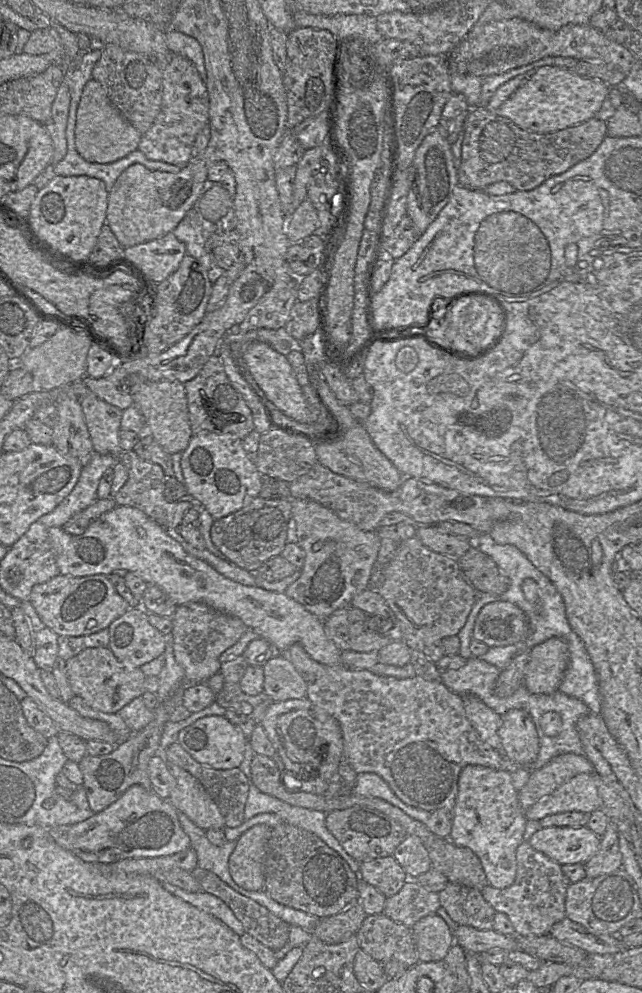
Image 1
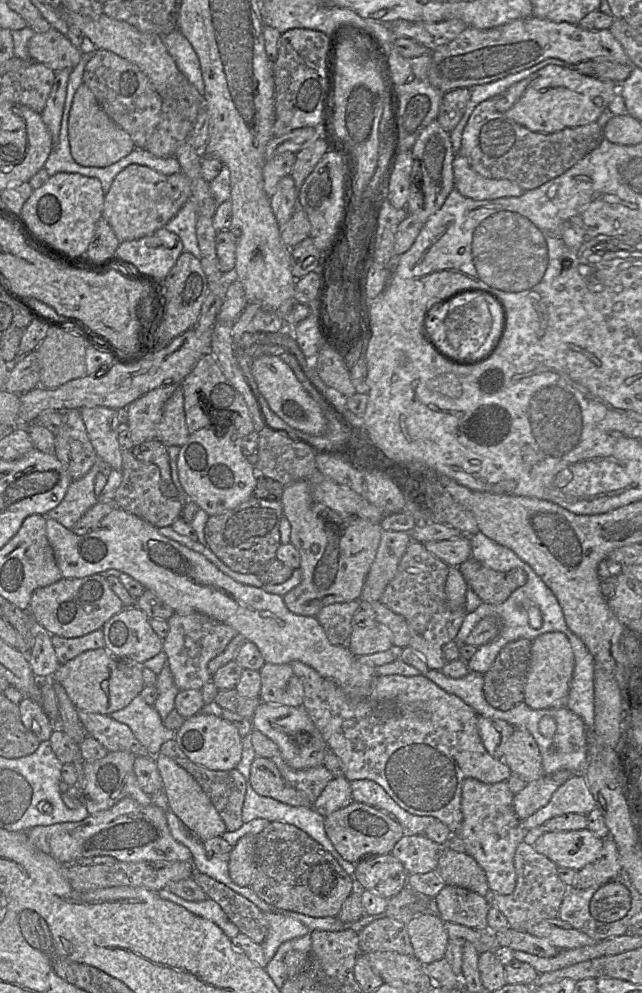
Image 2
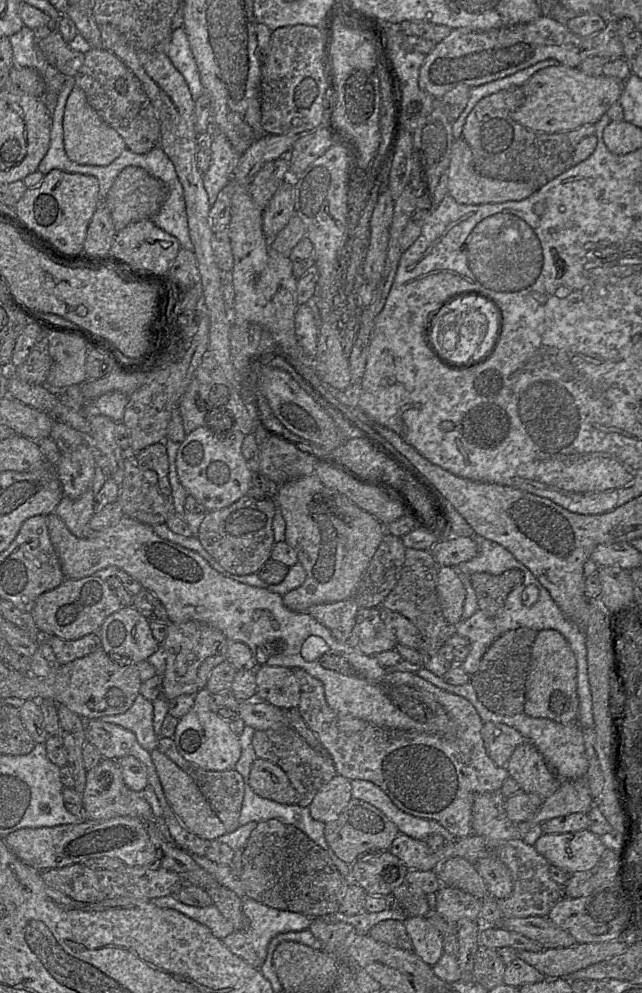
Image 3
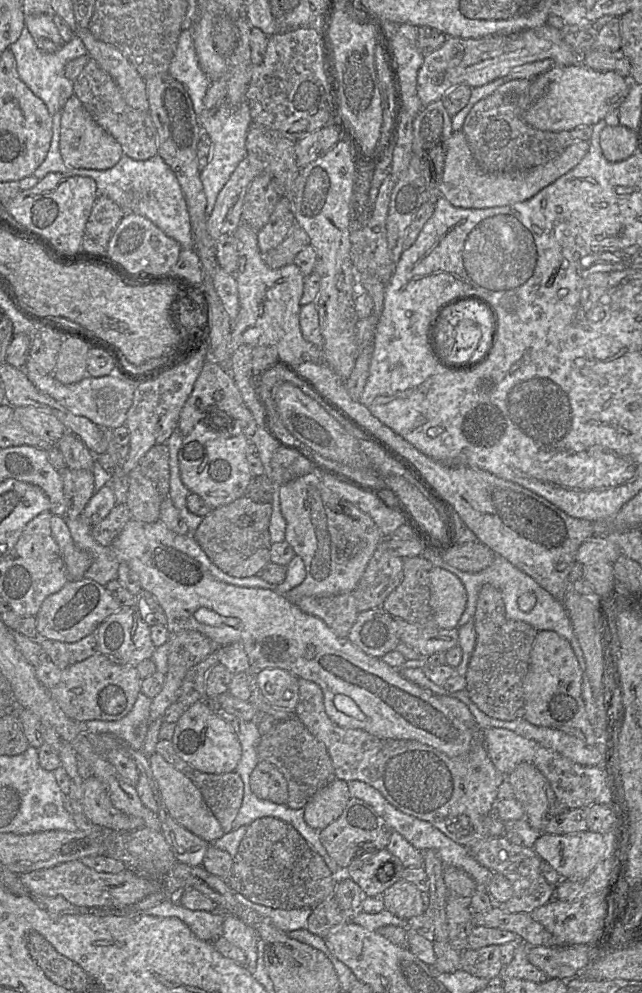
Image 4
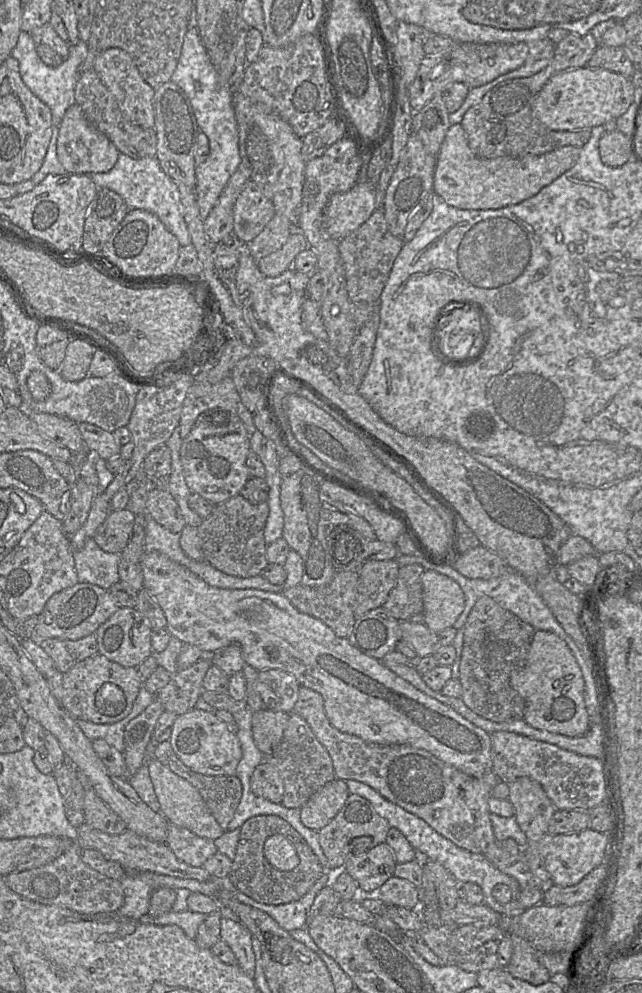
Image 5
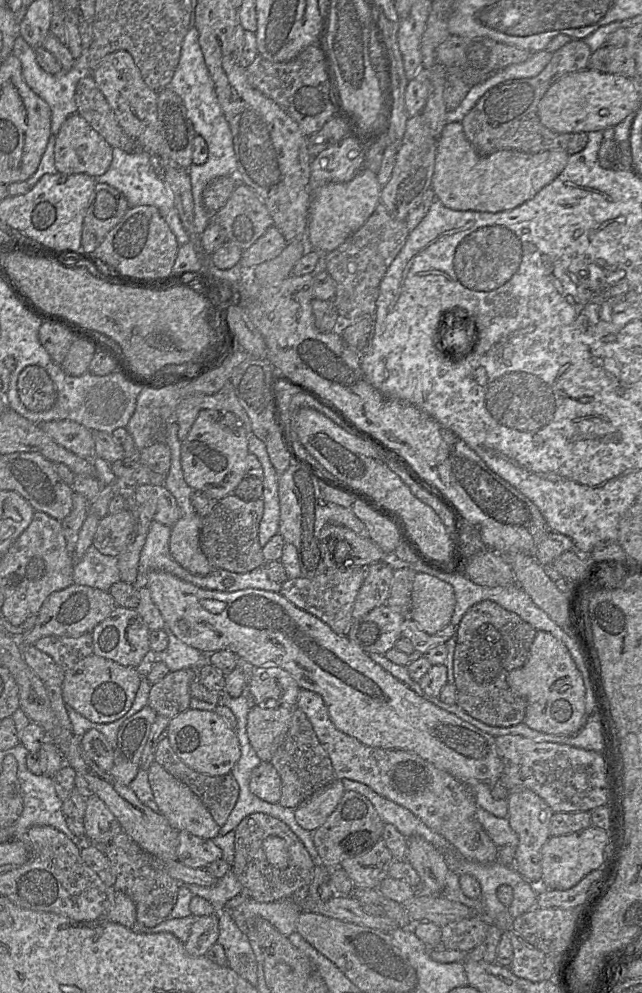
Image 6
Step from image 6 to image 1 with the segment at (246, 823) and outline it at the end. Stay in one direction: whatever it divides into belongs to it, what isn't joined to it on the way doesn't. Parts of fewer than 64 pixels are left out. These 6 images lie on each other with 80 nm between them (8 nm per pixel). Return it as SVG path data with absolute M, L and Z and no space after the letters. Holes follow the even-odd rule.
M281 823L271 829L271 835L267 842L266 856L264 860L264 886L262 891L264 891L274 901L319 918L333 916L344 911L350 905L359 900L359 879L359 873L354 873L347 862L336 851L327 846L325 842L313 833L288 823Z

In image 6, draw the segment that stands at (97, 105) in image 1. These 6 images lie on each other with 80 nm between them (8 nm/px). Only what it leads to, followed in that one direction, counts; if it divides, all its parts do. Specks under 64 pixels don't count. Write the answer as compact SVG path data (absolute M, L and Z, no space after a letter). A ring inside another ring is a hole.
M78 113L63 122L54 146L55 166L64 174L85 173L92 177L103 175L112 162L113 147Z

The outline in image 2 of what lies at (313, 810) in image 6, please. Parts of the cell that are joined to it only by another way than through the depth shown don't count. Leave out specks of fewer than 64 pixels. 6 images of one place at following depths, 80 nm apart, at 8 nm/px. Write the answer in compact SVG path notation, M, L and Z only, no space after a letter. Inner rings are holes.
M344 777L332 779L312 807L324 817L348 806L352 802L350 782Z

